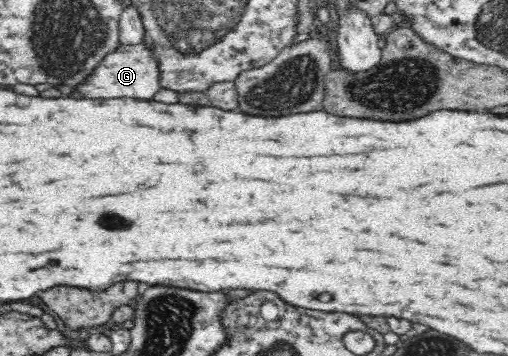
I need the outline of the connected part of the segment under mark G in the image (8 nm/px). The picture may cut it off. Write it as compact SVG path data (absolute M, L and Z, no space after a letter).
M148 41L124 44L102 59L102 63L88 80L90 84L86 84L86 88L80 88L80 92L86 98L152 98L160 90L160 76L159 59Z

